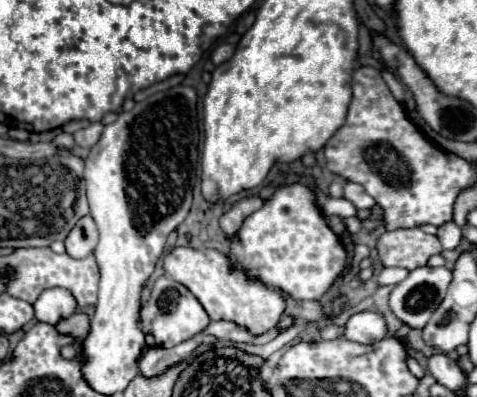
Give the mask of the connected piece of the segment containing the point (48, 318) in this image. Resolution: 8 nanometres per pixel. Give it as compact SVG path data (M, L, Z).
M61 287L43 291L39 299L33 303L33 307L35 307L35 319L49 325L57 325L61 319L67 319L77 311L73 295L69 295L69 291Z

